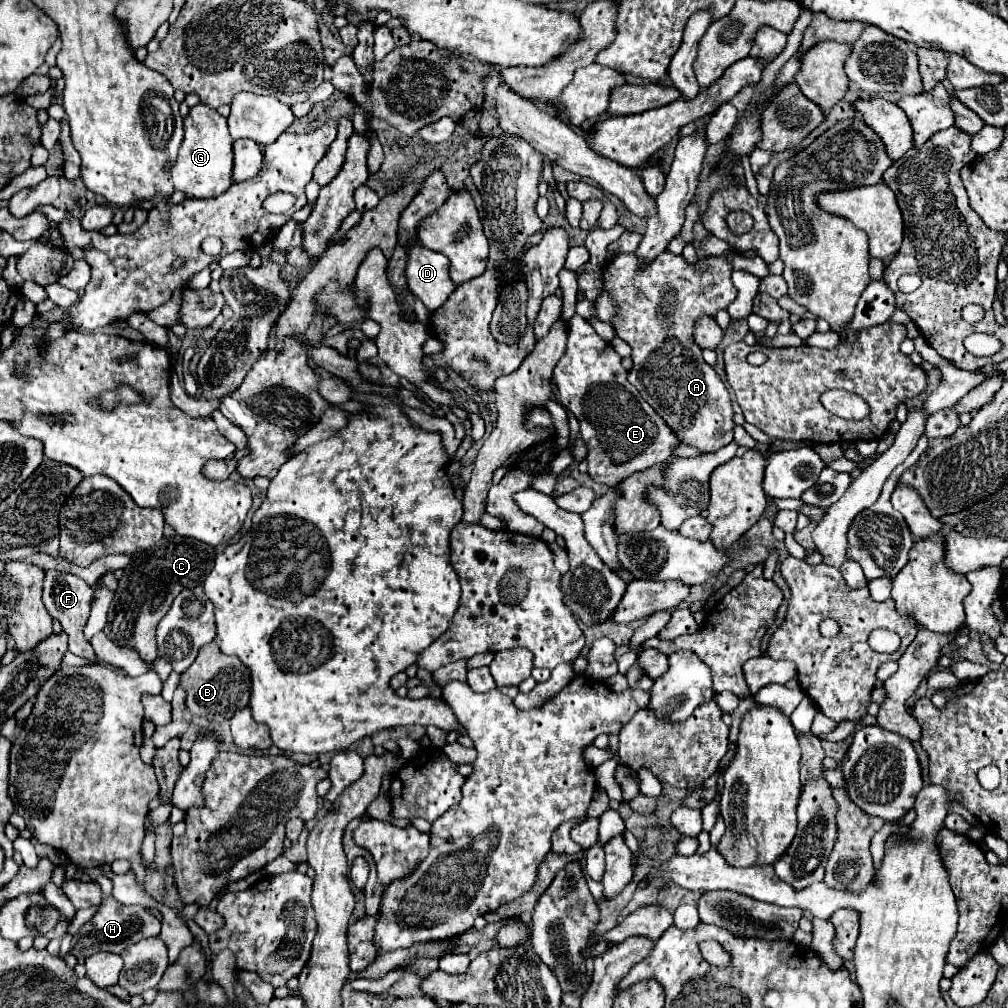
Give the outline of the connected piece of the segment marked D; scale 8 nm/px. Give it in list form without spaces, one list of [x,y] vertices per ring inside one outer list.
[[[412,244],[406,248],[406,284],[408,290],[422,300],[422,304],[434,312],[440,308],[450,292],[454,292],[454,284],[448,278],[450,260],[434,250],[426,250],[424,246]]]

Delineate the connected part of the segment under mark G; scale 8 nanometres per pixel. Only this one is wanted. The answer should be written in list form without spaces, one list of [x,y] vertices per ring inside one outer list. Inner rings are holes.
[[[196,104],[184,118],[184,140],[176,164],[170,168],[174,188],[188,198],[216,198],[232,184],[232,140],[226,118],[206,104]]]

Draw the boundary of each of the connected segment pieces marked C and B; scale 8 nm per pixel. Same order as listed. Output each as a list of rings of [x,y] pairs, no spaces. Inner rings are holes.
[[[182,536],[176,538],[162,538],[156,546],[140,552],[126,568],[122,578],[118,580],[118,588],[114,592],[114,600],[112,606],[108,610],[108,622],[104,626],[104,634],[108,638],[112,638],[114,644],[124,646],[124,648],[132,648],[138,652],[138,656],[142,658],[142,662],[150,664],[158,658],[156,652],[156,626],[158,622],[164,618],[164,614],[168,612],[172,600],[184,590],[184,588],[192,588],[192,586],[200,586],[204,582],[204,578],[210,574],[210,568],[214,566],[214,548],[210,548],[208,544],[198,544],[198,540],[186,540]]]
[[[210,642],[200,648],[198,658],[192,666],[182,672],[180,688],[186,690],[186,708],[194,716],[200,716],[208,722],[226,722],[234,716],[236,710],[248,706],[250,698],[250,672],[248,668],[236,658],[226,656],[218,650],[216,642]]]

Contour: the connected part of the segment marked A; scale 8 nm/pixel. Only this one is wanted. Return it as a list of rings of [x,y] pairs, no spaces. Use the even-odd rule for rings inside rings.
[[[662,252],[662,256],[658,256],[650,268],[646,268],[646,272],[638,272],[638,260],[634,260],[634,254],[620,254],[602,268],[604,288],[610,288],[614,300],[618,300],[618,324],[614,324],[616,334],[632,348],[632,368],[628,370],[628,382],[662,416],[680,444],[692,446],[704,454],[716,452],[732,442],[734,410],[726,386],[714,368],[704,362],[702,350],[694,344],[692,326],[700,314],[710,314],[714,318],[718,310],[726,310],[736,298],[736,288],[730,280],[730,274],[730,264],[720,256],[690,266],[682,256],[674,256],[670,252]]]

